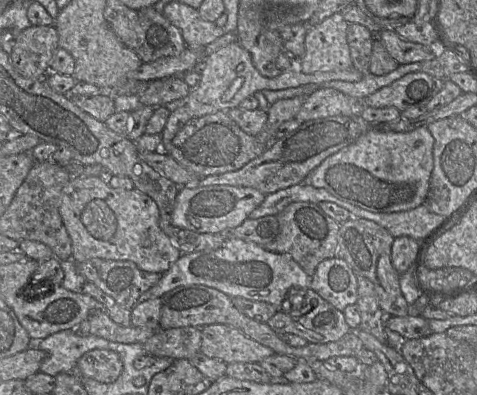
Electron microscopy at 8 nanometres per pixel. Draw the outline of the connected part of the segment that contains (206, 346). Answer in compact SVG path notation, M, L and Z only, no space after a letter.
M210 324L201 328L200 352L226 364L260 363L275 353L240 330L225 324Z

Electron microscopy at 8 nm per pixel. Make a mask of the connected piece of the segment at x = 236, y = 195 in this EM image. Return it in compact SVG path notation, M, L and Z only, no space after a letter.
M212 185L179 188L171 222L174 226L196 233L225 234L243 223L266 198L251 187Z

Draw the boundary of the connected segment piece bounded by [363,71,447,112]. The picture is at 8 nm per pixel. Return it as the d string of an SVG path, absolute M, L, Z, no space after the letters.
M422 71L408 73L367 96L363 102L367 107L395 107L402 112L428 103L443 88L445 81Z

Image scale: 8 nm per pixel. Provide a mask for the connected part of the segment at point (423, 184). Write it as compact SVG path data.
M427 126L410 132L371 127L354 143L325 159L304 183L323 188L366 211L394 213L412 210L427 198L434 168L433 148L434 138Z

